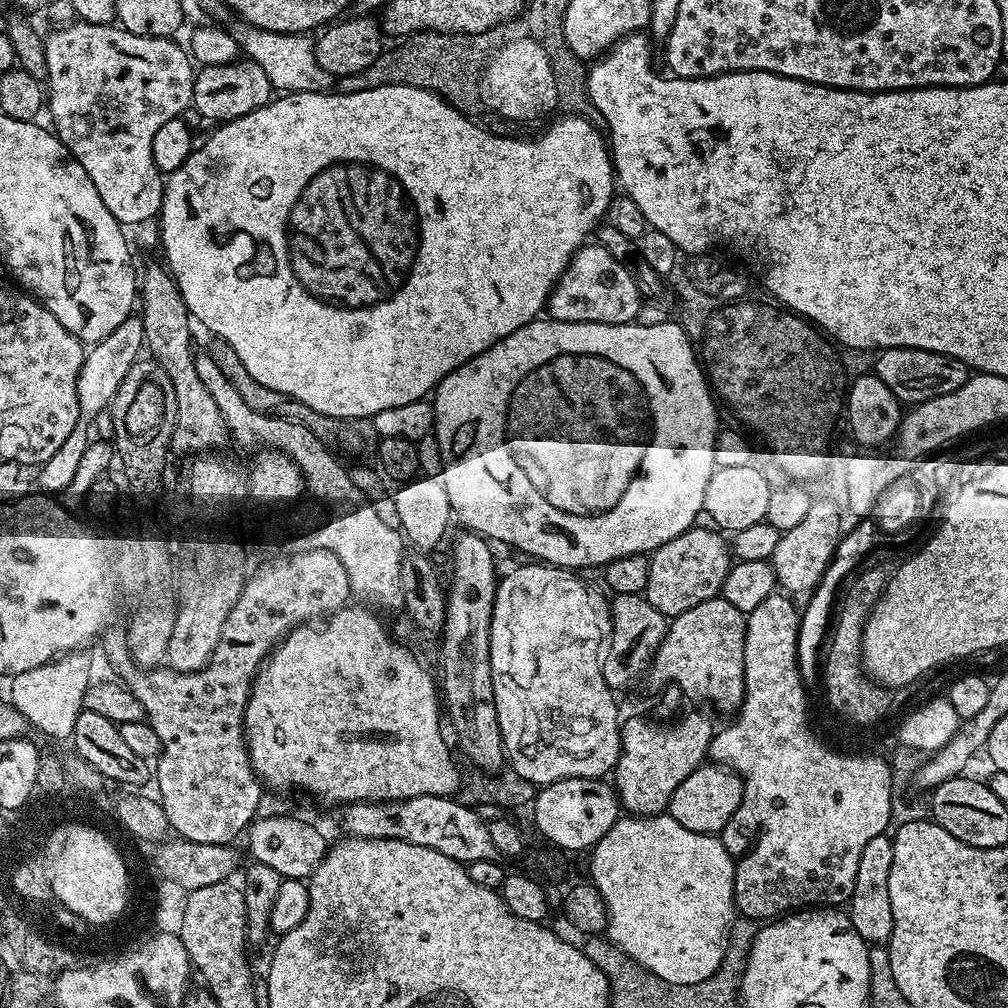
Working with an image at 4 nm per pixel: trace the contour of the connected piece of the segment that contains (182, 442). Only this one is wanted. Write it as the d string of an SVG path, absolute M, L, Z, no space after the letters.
M163 263L152 264L148 269L143 269L138 280L138 304L144 307L141 317L144 322L144 342L146 352L151 359L166 370L171 384L174 386L174 402L178 402L178 418L176 419L176 432L172 435L172 448L180 452L196 452L192 454L204 454L209 450L220 450L224 443L229 443L230 433L226 422L222 418L222 410L214 403L214 398L210 390L206 390L206 385L202 383L202 378L198 378L196 369L196 356L192 352L192 324L193 317L190 315L186 302L178 290L175 280L172 279L171 272Z

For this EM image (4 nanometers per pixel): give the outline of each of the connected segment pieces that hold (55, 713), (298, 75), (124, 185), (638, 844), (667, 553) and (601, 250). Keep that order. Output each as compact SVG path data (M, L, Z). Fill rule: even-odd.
M80 650L61 654L48 664L31 668L22 674L11 677L12 696L10 695L10 703L28 719L29 725L33 729L37 728L42 735L67 741L74 730L74 722L78 722L81 712L85 711L83 695L86 694L88 686L93 683L94 676L92 676L92 664L84 655L85 653Z
M235 21L235 25L229 27L239 51L260 67L269 78L273 89L287 94L289 92L325 92L333 87L334 77L322 66L318 65L316 55L313 52L315 41L303 33L287 33L262 31L244 21Z
M73 22L52 30L49 36L45 35L43 37L44 49L46 50L46 70L48 71L48 79L46 81L46 112L52 115L51 127L54 129L55 134L59 140L66 146L66 150L73 156L78 163L82 166L82 170L86 170L86 174L90 174L90 182L94 182L94 190L98 190L98 198L102 198L102 203L106 205L106 210L110 210L110 214L114 214L116 221L121 224L121 226L137 226L139 224L147 224L149 221L155 221L160 215L160 207L164 201L164 186L166 183L165 177L158 170L158 166L154 166L154 134L158 129L165 124L165 122L170 122L177 118L183 117L185 115L184 111L189 111L192 102L192 81L194 79L194 61L191 55L182 47L179 48L175 43L175 39L169 38L167 36L143 36L142 34L130 34L125 28L117 26L115 23L110 24L85 24L83 22Z
M667 814L621 815L591 849L590 881L601 892L608 911L607 939L643 964L662 982L695 982L710 978L724 957L728 928L736 910L736 862L719 835L694 834Z
M700 527L688 528L678 534L678 538L670 538L670 542L658 546L650 554L650 578L642 595L650 602L650 606L654 606L654 610L666 617L677 616L690 610L690 606L698 606L698 602L713 600L721 595L733 566L734 557L729 541L711 527Z
M588 242L572 255L568 268L552 287L546 312L551 319L562 322L630 324L639 317L640 304L642 297L629 265L616 261L603 245Z

